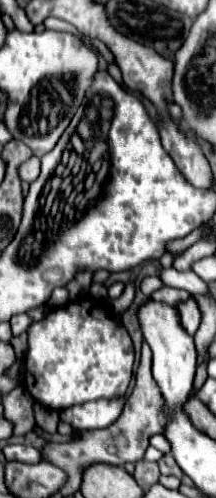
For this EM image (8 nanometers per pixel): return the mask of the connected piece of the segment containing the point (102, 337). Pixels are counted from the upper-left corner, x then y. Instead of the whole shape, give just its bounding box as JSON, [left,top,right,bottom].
[23,299,133,411]

